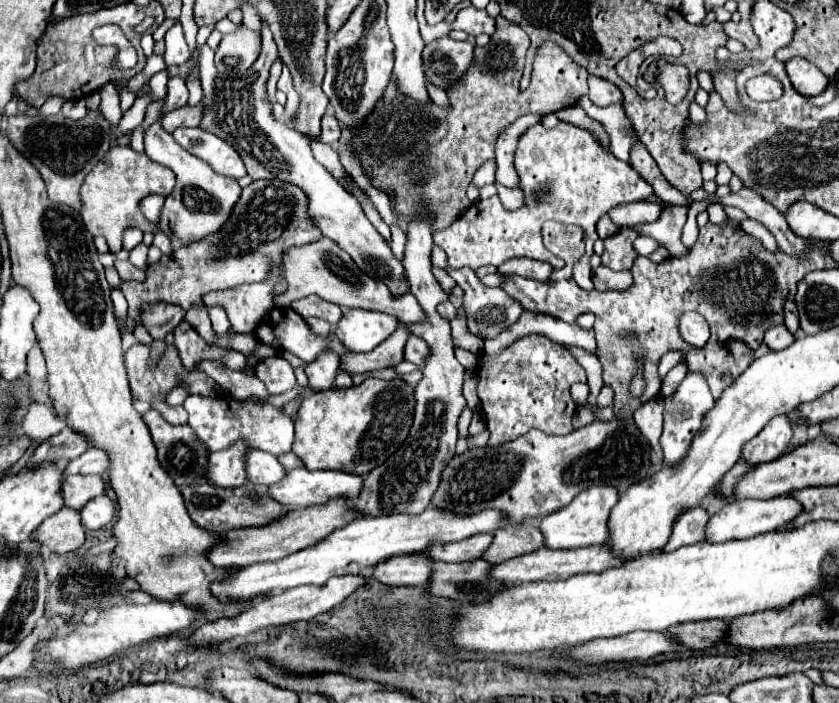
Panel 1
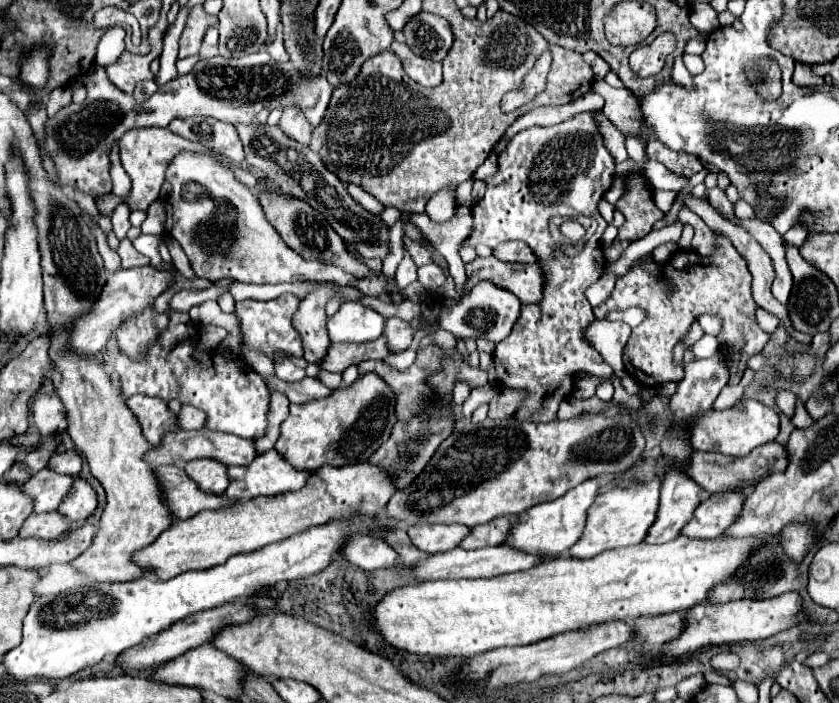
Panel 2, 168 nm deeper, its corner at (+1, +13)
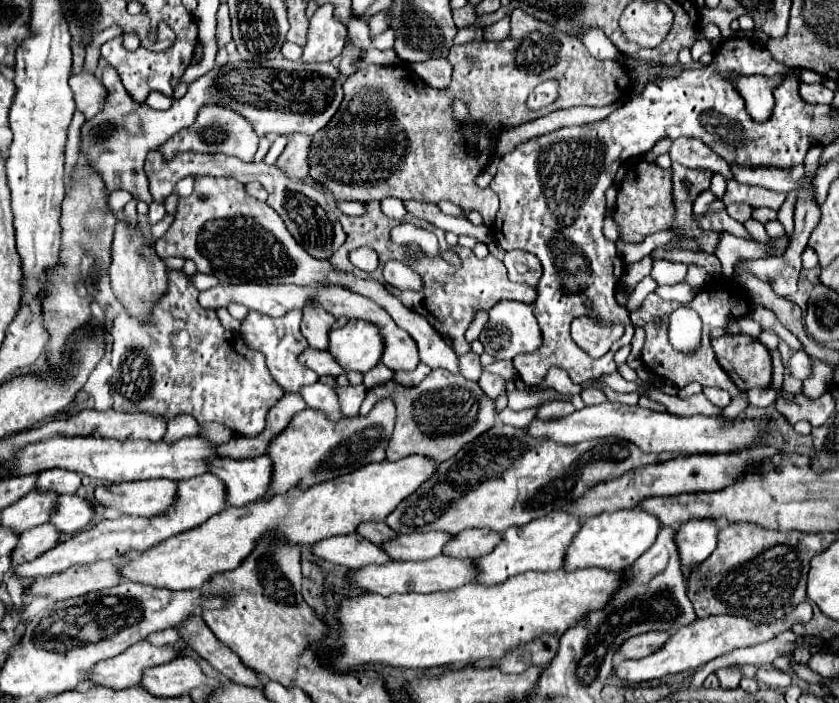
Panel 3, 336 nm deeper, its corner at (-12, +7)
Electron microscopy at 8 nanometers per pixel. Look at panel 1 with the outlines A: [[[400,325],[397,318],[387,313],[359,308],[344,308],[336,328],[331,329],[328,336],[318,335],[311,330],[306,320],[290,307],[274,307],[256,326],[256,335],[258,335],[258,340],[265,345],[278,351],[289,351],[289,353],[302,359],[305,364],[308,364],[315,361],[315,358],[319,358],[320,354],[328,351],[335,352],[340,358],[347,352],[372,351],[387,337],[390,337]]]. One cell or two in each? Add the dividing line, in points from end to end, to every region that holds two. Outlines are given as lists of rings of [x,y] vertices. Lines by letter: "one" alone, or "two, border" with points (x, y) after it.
A: two, border (333, 329), (334, 335), (348, 351)

